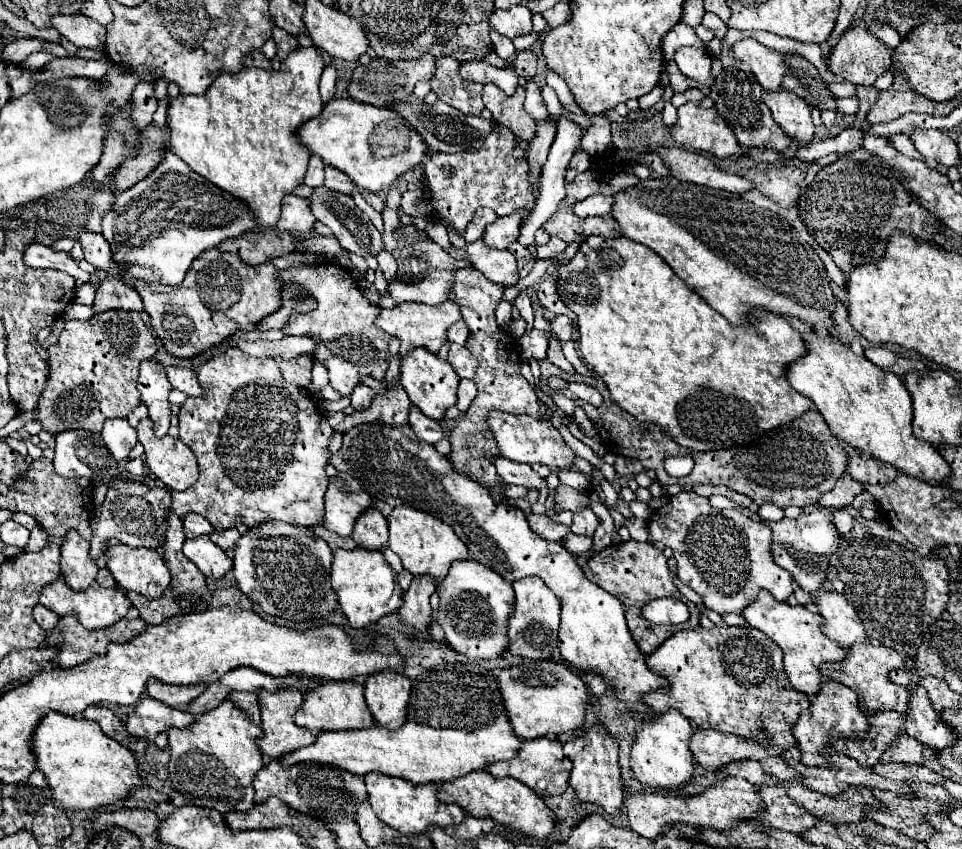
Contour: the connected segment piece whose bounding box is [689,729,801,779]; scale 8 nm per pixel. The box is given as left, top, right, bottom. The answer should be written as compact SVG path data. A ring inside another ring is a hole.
M695 729L693 737L691 737L691 753L695 755L697 763L713 773L721 773L723 767L727 767L729 763L735 763L735 761L743 761L743 759L755 759L763 765L763 769L767 773L771 773L773 777L777 779L801 779L801 775L787 767L787 763L781 759L781 757L771 757L763 747L755 745L753 741L747 741L743 737L735 737L735 735L727 735L727 733L721 733L721 731L711 731L711 729Z

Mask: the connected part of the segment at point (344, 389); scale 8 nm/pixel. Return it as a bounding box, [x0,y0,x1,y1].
[281,265,391,397]

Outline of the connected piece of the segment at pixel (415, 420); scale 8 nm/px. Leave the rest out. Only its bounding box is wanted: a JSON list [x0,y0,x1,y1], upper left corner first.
[407,405,443,445]

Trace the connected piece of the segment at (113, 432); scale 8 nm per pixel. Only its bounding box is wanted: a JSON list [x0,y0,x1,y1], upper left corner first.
[101,419,137,461]

